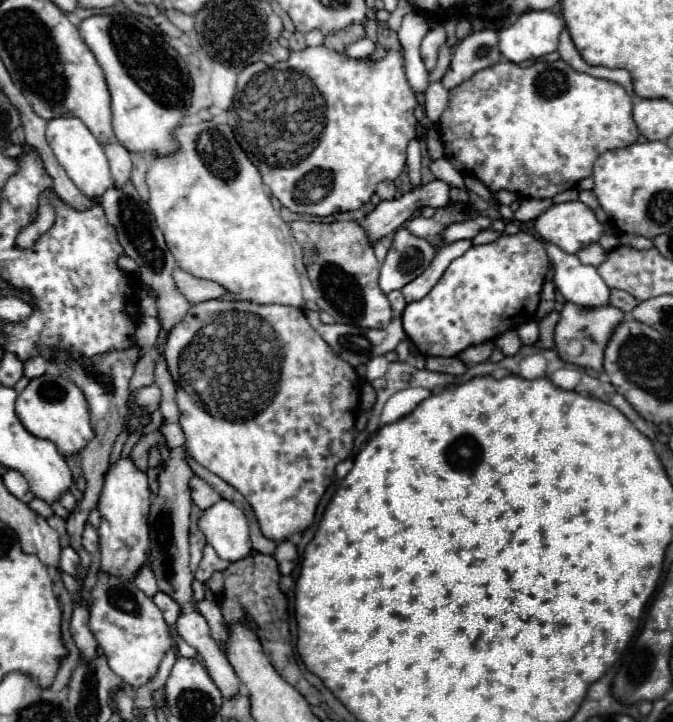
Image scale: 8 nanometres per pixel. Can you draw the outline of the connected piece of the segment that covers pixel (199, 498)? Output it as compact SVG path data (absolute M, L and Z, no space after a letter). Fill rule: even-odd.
M191 477L189 481L189 489L191 489L191 499L199 509L209 509L211 505L215 505L217 501L221 501L221 495L209 487L201 477Z

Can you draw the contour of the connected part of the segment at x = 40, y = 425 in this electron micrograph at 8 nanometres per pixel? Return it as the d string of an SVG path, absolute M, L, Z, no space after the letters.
M49 371L41 377L31 379L29 385L17 395L15 413L31 435L53 441L57 451L63 455L79 453L89 443L89 439L93 439L89 409L81 389L67 375L61 375L57 371Z

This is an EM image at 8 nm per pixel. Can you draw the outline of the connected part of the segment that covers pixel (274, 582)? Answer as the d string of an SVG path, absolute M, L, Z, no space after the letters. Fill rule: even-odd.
M255 553L241 561L231 563L231 567L223 571L223 577L225 577L225 589L221 597L221 611L223 611L225 623L231 625L239 619L247 619L249 625L259 633L263 649L271 657L277 673L285 681L289 681L293 687L297 687L297 691L311 705L319 705L321 693L301 675L295 653L291 651L291 635L289 635L289 625L287 625L287 601L285 601L285 595L279 591L281 575L277 571L277 561L273 557Z

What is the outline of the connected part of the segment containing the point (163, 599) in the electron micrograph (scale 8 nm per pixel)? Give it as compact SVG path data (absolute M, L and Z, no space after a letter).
M157 593L157 595L153 597L153 601L155 601L155 605L161 609L167 625L175 625L175 621L177 621L177 611L179 611L177 603L173 603L173 599L169 599L165 593Z

